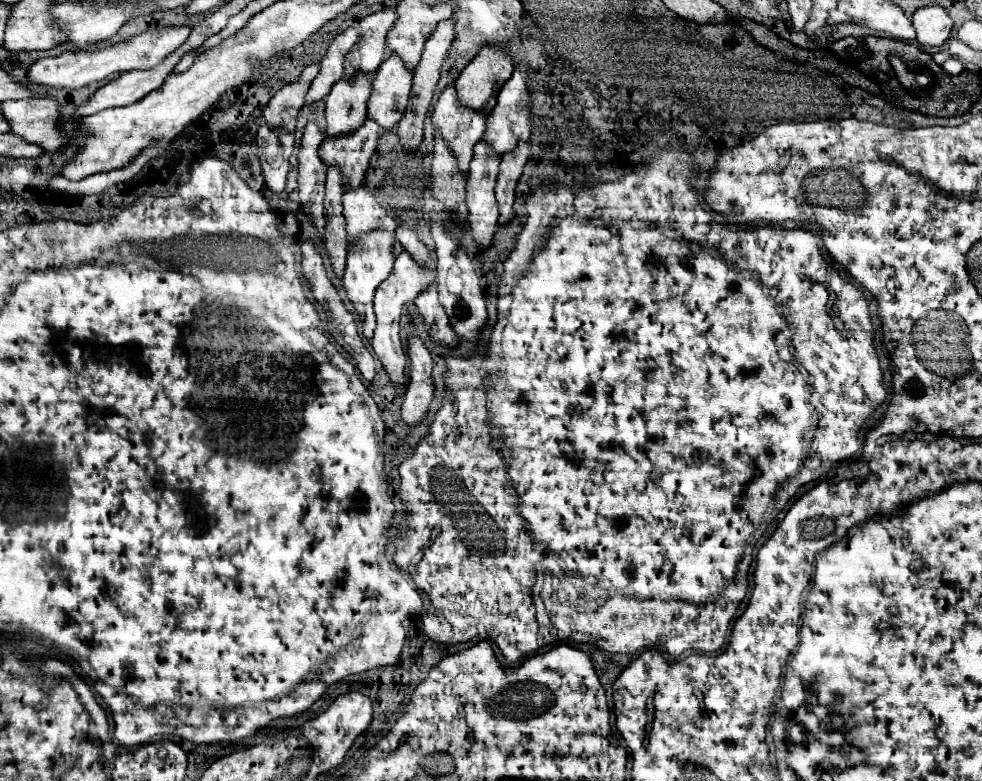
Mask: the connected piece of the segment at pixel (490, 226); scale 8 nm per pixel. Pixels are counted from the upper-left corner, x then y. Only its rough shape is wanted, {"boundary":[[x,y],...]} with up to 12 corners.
{"boundary":[[476,144],[466,184],[468,224],[480,248],[498,222],[500,158]]}

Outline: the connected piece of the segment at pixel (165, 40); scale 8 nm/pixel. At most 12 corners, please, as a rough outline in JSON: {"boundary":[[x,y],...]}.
{"boundary":[[168,26],[28,68],[34,84],[78,90],[156,66],[192,30]]}

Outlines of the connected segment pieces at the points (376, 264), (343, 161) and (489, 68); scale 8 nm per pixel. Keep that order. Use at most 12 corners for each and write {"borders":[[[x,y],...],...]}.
{"borders":[[[392,232],[360,236],[342,286],[372,344],[376,288],[392,272]],[[382,128],[356,132],[322,142],[320,160],[340,168],[346,188],[364,184]],[[484,46],[456,80],[464,108],[490,114],[514,64]]]}

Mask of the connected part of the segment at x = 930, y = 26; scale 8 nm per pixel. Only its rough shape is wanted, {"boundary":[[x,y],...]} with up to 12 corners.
{"boundary":[[924,6],[912,16],[916,40],[942,46],[952,18],[942,6]]}

